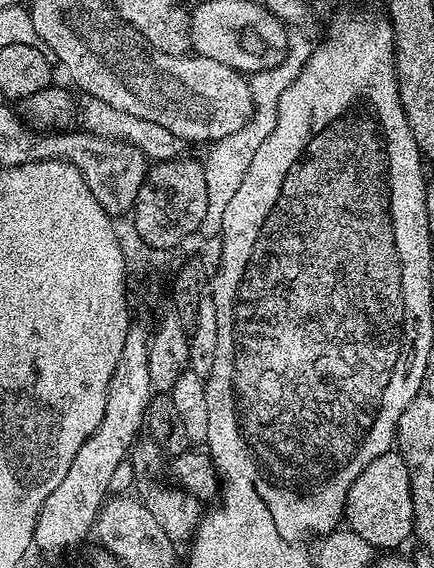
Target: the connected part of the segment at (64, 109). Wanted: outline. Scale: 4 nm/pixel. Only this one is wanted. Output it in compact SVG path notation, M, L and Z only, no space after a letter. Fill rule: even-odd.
M51 86L40 90L40 94L32 94L32 98L24 101L24 119L29 127L35 130L70 130L79 120L81 131L93 132L105 140L125 140L127 144L136 146L146 155L147 161L177 160L183 155L184 141L172 130L164 130L164 126L156 122L144 122L144 118L136 118L136 114L124 114L124 110L116 110L116 106L108 106L108 102L100 102L100 98L86 96L78 108L74 96L66 88Z

